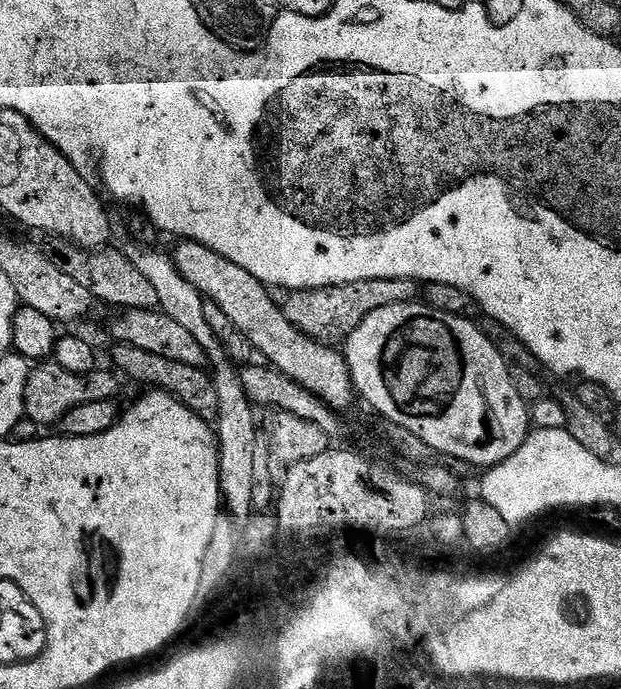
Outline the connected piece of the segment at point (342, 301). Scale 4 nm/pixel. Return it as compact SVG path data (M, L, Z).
M374 278L329 288L305 288L293 291L289 296L292 297L282 304L289 323L303 336L317 340L319 344L336 346L347 341L348 336L362 326L366 317L374 314L374 310L382 310L382 306L413 303L418 296L418 284L406 278Z

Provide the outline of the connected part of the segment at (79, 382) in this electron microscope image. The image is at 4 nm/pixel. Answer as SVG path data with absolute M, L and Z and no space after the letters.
M40 362L29 371L24 395L24 415L39 426L59 425L60 419L74 406L86 406L86 402L106 402L119 397L121 377L115 371L97 370L90 374L70 374L55 362Z

